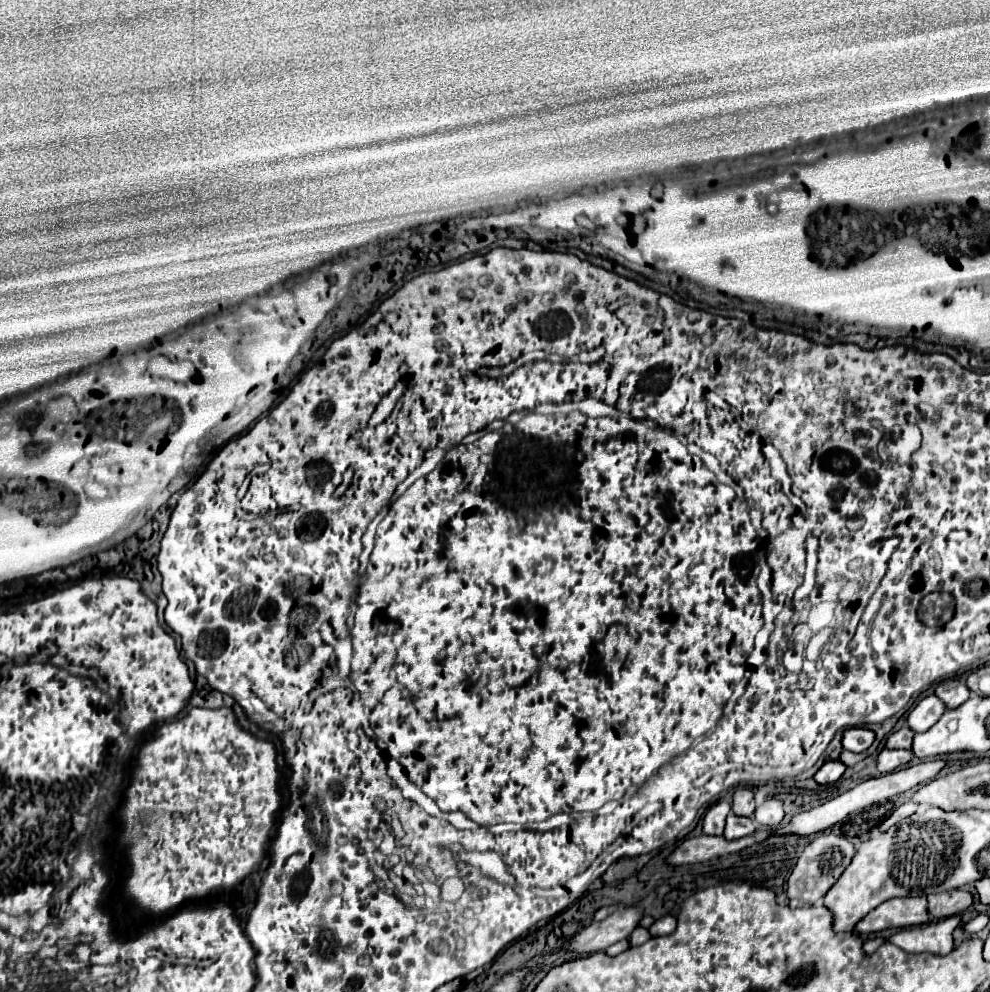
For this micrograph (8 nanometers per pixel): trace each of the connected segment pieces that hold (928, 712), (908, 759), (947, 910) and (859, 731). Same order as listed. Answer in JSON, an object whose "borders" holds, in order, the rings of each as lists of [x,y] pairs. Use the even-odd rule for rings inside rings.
{"borders":[[[[929,694],[909,712],[909,718],[907,718],[909,728],[913,728],[915,732],[925,732],[939,720],[943,712],[945,712],[945,704],[937,700],[935,694]]],[[[881,750],[879,758],[877,758],[877,770],[881,774],[885,772],[893,772],[899,770],[901,766],[907,766],[913,762],[913,752],[911,750]]],[[[951,890],[941,894],[931,894],[929,898],[929,914],[935,918],[949,918],[963,910],[967,910],[973,902],[967,890]]],[[[851,728],[843,736],[843,750],[851,752],[865,752],[875,740],[875,732],[867,728]]]]}

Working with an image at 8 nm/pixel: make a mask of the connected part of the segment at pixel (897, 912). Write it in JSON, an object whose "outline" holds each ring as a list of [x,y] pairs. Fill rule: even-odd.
{"outline":[[[891,898],[869,912],[855,928],[859,934],[881,932],[887,928],[905,928],[927,924],[927,900],[919,898]]]}

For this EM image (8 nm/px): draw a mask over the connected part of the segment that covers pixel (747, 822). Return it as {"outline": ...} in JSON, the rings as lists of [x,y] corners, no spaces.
{"outline":[[[729,814],[729,820],[727,820],[727,826],[725,826],[723,838],[725,840],[737,840],[737,838],[749,836],[753,832],[755,832],[755,826],[753,826],[751,818],[743,818],[743,816]]]}

